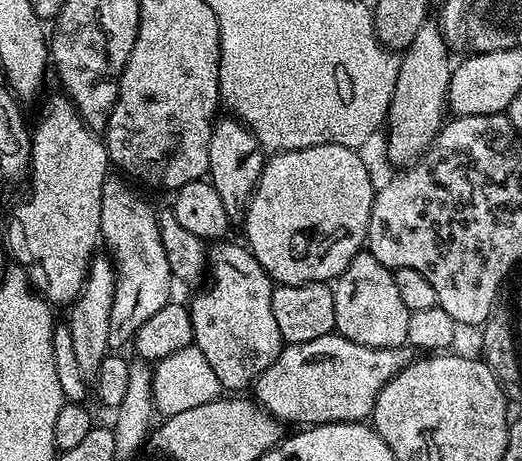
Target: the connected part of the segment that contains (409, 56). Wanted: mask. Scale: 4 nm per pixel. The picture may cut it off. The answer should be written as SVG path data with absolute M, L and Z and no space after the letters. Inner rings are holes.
M424 21L420 25L420 33L408 45L405 51L401 52L398 64L398 76L396 77L396 89L392 93L390 102L390 112L386 114L385 126L390 127L390 136L386 139L386 155L398 165L409 165L418 160L423 153L428 150L430 143L438 135L444 120L448 115L448 104L446 94L450 88L450 73L452 62L450 63L450 53L446 49L448 40L442 34L441 26L437 22Z

